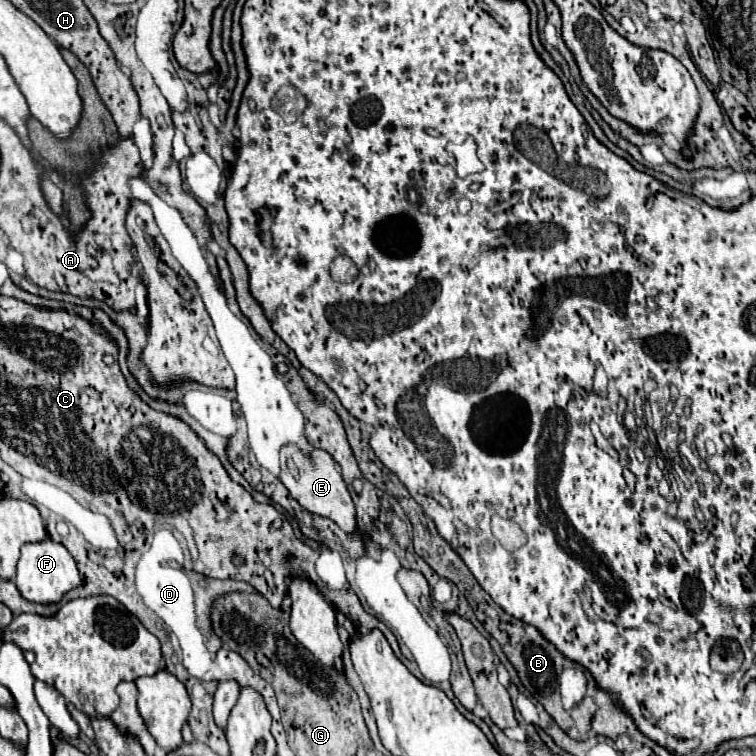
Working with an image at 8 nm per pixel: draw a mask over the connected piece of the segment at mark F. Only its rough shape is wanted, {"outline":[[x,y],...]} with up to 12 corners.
{"outline":[[50,536],[24,544],[16,586],[52,604],[80,584],[76,562]]}

